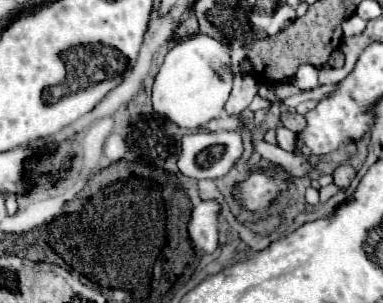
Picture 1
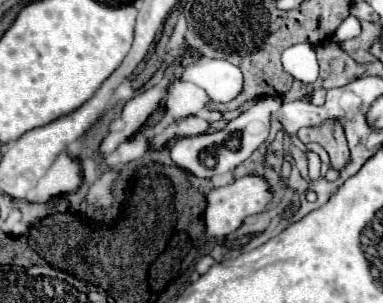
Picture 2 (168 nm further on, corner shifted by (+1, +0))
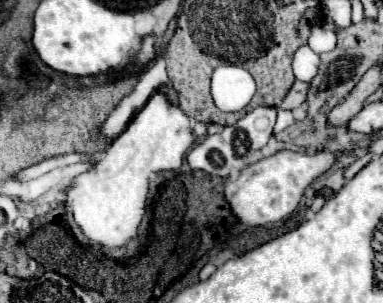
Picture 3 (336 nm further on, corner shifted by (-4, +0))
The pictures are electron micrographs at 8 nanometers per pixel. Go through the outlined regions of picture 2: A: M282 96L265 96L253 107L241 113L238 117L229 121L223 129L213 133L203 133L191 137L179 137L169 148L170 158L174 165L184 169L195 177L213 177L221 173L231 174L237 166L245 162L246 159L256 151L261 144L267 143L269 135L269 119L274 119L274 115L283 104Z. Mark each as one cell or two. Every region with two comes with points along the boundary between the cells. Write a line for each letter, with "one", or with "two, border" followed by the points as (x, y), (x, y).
A: one

